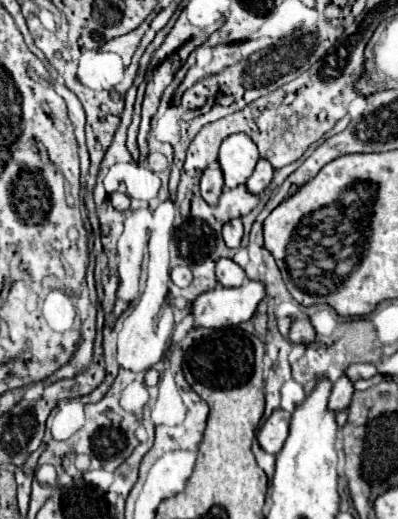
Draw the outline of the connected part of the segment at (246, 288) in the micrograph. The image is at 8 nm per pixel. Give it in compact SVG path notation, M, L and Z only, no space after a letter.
M246 280L238 288L226 288L218 284L214 290L200 294L194 300L194 326L226 328L250 320L256 306L266 296L264 282Z

